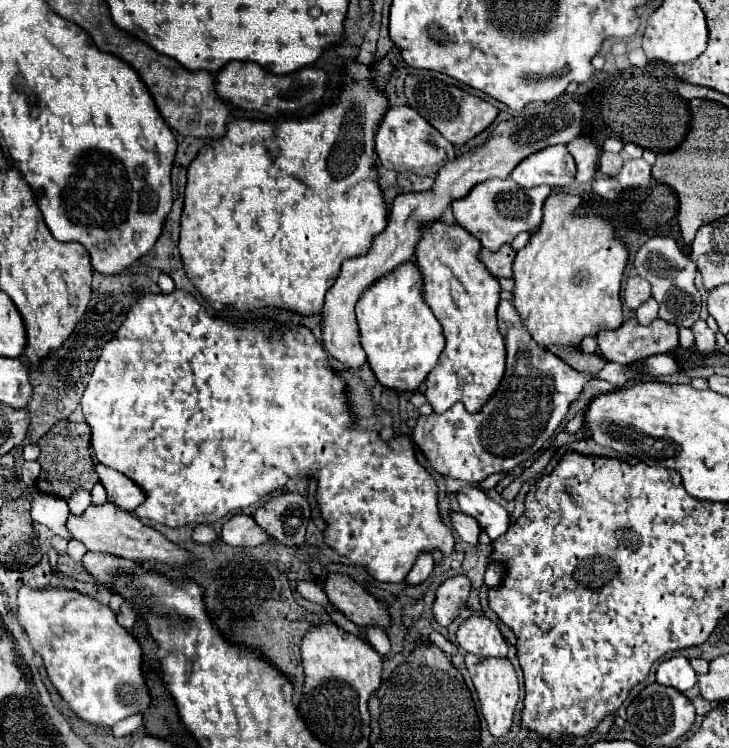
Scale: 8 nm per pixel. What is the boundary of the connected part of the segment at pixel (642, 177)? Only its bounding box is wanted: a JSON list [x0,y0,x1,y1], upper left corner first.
[617,159,651,187]

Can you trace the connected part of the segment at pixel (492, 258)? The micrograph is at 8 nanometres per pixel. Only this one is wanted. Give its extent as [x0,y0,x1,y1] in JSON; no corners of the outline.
[479,245,515,279]

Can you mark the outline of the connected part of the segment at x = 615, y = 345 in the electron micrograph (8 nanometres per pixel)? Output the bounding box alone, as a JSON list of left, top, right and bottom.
[597,317,679,365]

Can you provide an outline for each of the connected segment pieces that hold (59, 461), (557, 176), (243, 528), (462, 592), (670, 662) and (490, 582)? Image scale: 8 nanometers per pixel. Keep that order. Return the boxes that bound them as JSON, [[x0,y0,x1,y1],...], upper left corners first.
[[39,421,99,499],[511,145,575,187],[221,513,269,547],[433,575,471,627],[657,657,697,691],[485,563,503,587]]

